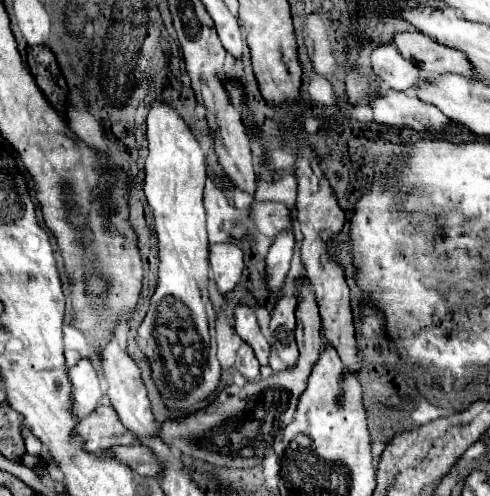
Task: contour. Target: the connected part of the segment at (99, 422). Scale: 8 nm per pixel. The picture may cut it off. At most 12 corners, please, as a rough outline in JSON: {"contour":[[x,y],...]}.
{"contour":[[110,406],[80,420],[74,434],[84,450],[98,454],[110,446],[136,442]]}

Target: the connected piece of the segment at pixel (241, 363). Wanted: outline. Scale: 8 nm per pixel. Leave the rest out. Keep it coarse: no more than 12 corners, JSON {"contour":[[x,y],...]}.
{"contour":[[242,344],[236,354],[236,370],[246,380],[260,376],[260,364]]}

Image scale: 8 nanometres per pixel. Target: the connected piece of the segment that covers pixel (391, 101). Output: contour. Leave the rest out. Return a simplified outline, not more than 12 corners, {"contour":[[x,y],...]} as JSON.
{"contour":[[410,92],[370,98],[374,120],[398,128],[442,130],[450,120]]}

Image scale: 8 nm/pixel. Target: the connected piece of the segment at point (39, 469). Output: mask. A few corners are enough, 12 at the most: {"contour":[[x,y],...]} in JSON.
{"contour":[[38,454],[38,464],[34,466],[36,476],[48,474],[48,468],[54,464],[48,454]]}

